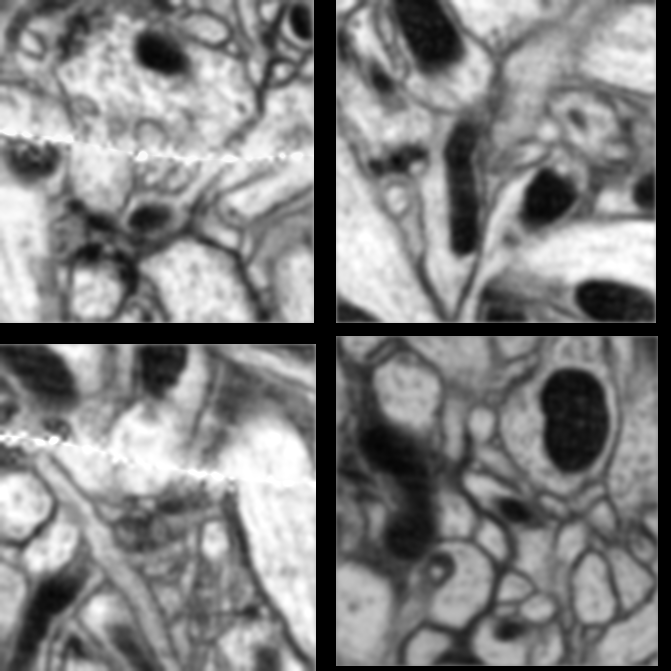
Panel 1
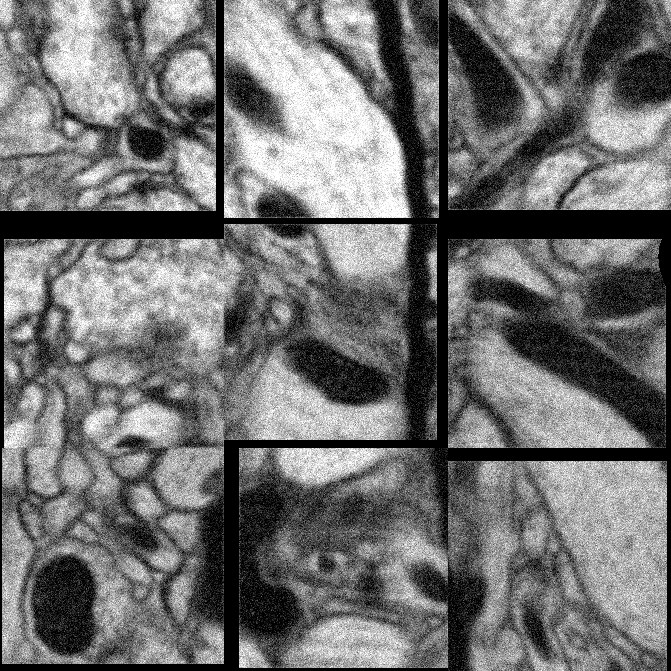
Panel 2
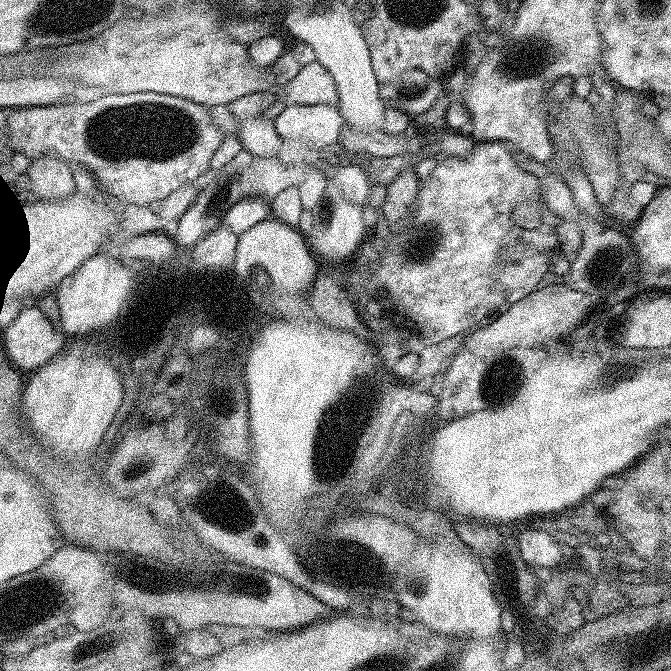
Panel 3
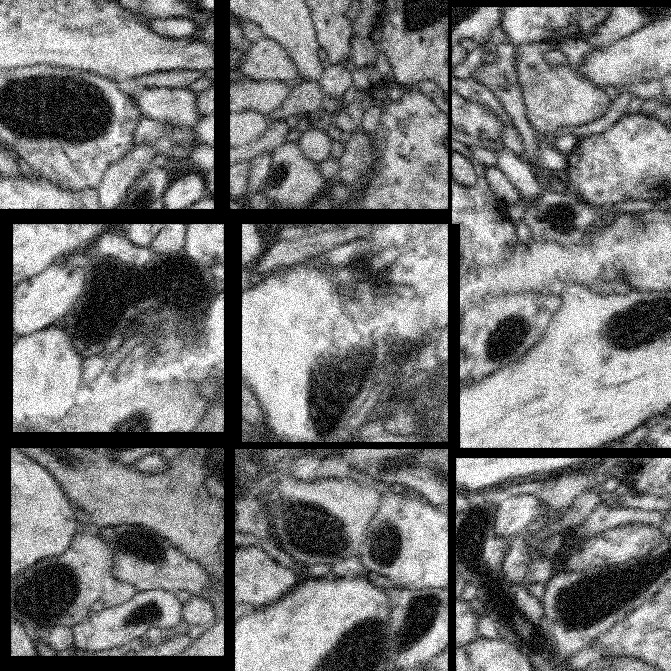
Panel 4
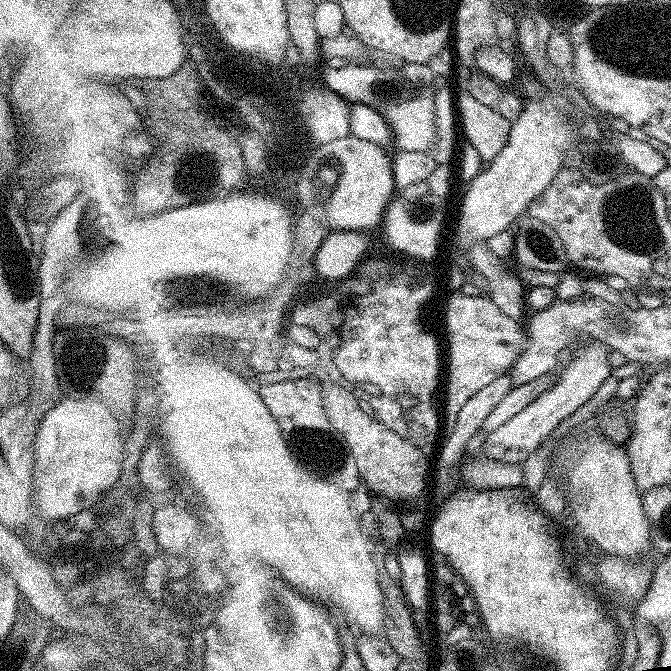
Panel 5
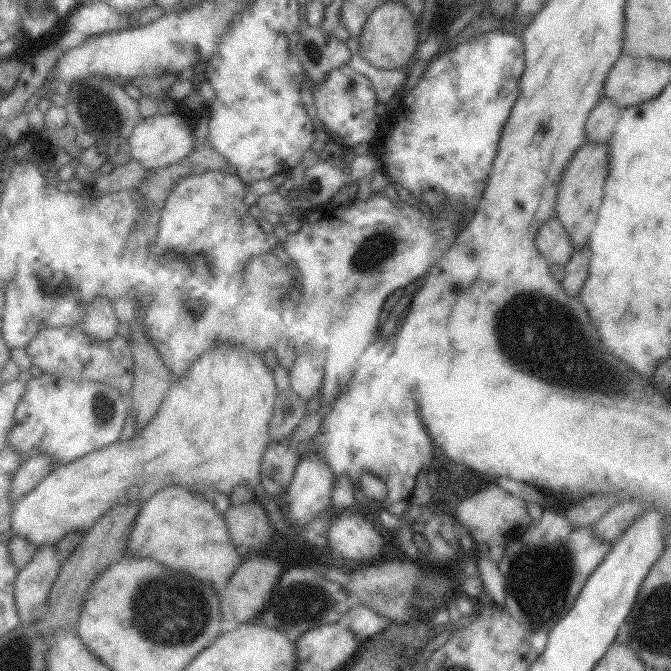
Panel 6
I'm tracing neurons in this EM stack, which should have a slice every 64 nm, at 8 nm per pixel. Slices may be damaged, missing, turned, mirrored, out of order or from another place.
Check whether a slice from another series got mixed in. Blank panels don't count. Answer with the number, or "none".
6

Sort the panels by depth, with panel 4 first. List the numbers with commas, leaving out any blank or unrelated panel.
4, 2, 3, 1, 5

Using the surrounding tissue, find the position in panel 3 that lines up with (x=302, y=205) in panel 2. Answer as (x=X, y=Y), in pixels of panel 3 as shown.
(x=508, y=399)

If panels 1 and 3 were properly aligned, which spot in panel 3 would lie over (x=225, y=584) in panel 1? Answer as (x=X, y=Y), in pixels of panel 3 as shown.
(x=581, y=540)

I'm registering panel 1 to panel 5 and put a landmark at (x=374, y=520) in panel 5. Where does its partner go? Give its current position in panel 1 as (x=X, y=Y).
(x=62, y=229)

